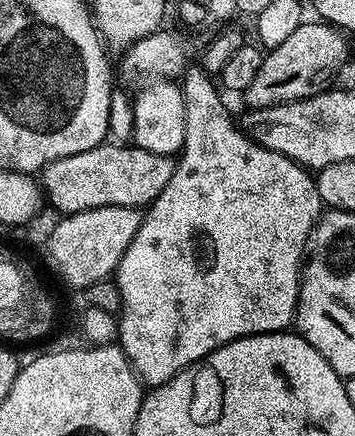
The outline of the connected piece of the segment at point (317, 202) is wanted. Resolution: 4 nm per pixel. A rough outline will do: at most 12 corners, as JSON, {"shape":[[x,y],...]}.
{"shape":[[201,67],[116,270],[150,387],[291,328],[315,178]]}

